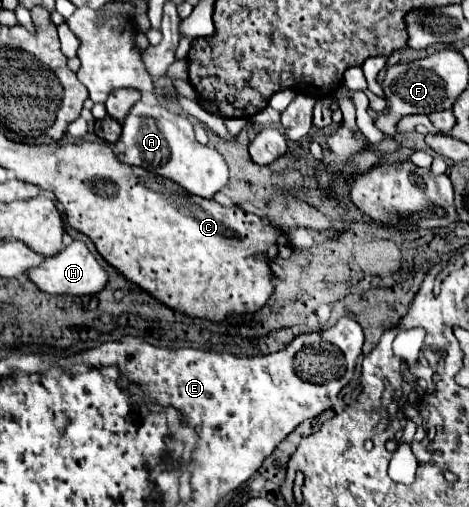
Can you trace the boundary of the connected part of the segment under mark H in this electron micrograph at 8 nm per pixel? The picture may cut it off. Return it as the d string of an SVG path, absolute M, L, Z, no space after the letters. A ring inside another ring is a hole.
M73 241L69 247L65 247L55 257L45 259L39 265L39 269L29 269L29 273L25 275L31 283L35 283L41 291L49 295L95 295L107 283L107 273L103 271L103 267L95 261L93 253L81 241Z

